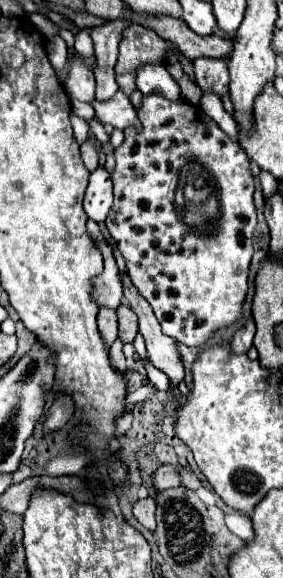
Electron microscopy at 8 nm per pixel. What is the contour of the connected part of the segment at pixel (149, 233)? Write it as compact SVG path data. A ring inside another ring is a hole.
M149 93L141 99L137 115L141 121L141 129L127 127L123 145L115 149L117 163L111 173L115 201L105 219L105 225L127 263L127 275L131 277L137 291L153 307L163 333L183 345L199 347L211 337L211 333L235 323L241 317L243 301L247 295L249 263L253 255L251 235L257 225L251 161L239 143L223 133L211 117L207 117L197 105L189 103L187 99L171 101L167 97L161 97L161 93ZM189 161L199 161L201 165L205 165L215 175L215 181L221 189L217 225L213 231L203 231L199 235L187 227L183 213L175 205L179 171Z

